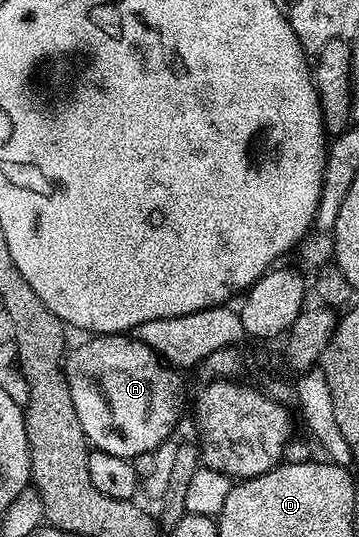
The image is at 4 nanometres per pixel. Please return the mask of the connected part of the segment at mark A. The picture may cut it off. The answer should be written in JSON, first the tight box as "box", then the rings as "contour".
{"box":[65,334,183,460],"contour":[[[95,334],[66,353],[65,369],[73,407],[92,449],[131,460],[154,452],[157,446],[172,439],[171,431],[183,404],[183,380],[179,377],[182,375],[149,346],[132,340],[127,334]]]}

